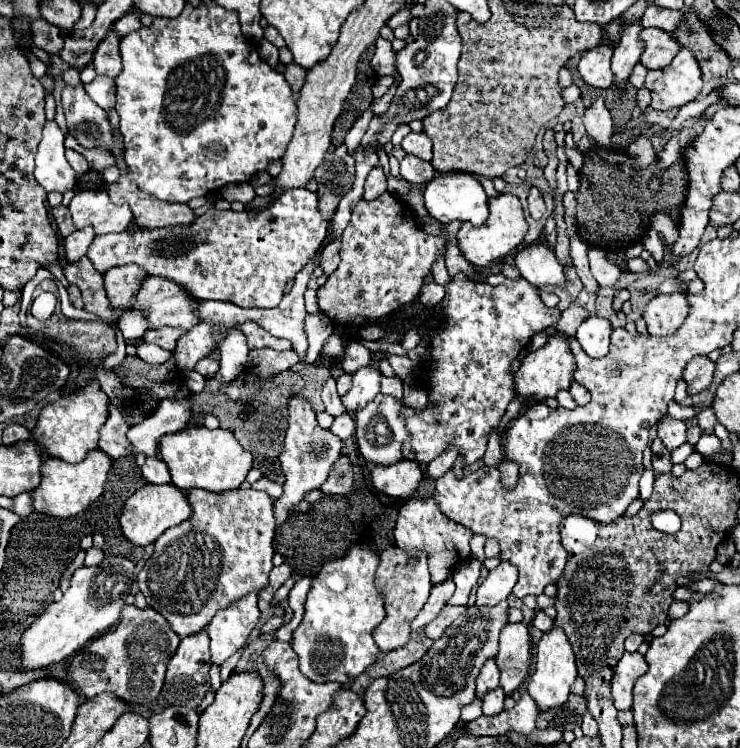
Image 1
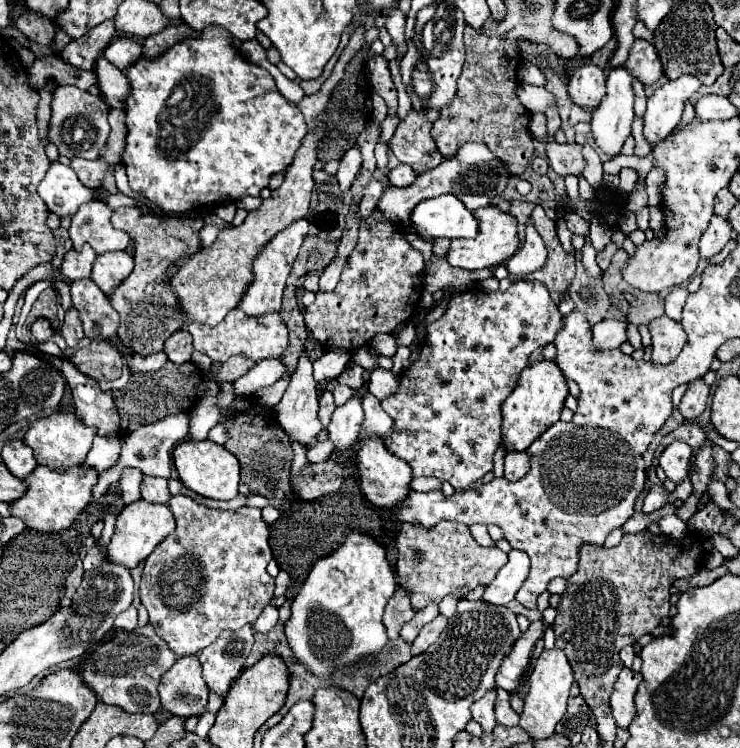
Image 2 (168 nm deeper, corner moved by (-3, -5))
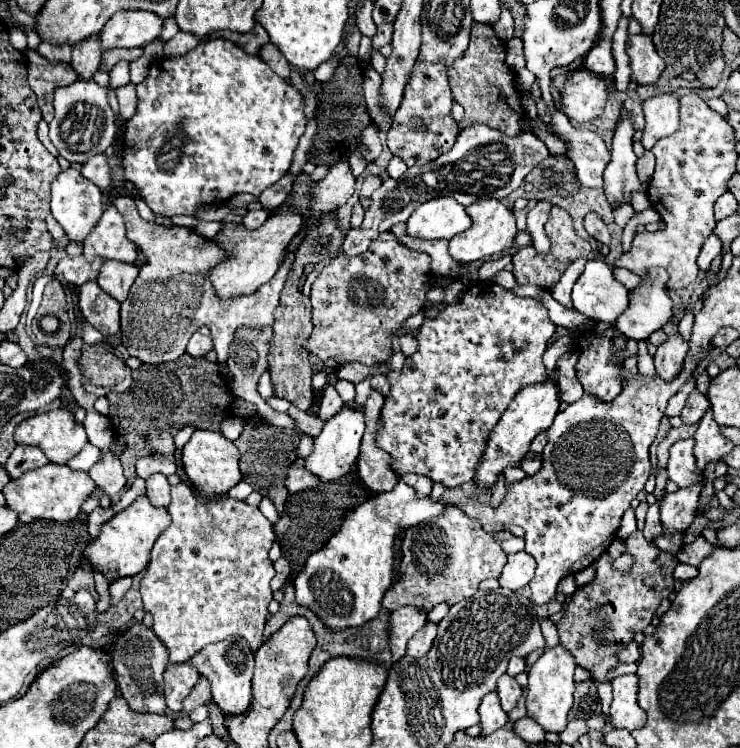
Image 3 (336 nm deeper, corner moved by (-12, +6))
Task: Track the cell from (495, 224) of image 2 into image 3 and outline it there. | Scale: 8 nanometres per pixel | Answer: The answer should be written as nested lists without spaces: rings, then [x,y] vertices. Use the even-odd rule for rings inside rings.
[[[484,198],[476,204],[470,204],[466,208],[466,212],[472,216],[472,228],[462,232],[460,236],[454,236],[450,240],[450,256],[458,262],[474,262],[480,258],[488,258],[488,256],[500,256],[504,252],[508,252],[514,244],[516,238],[516,218],[512,214],[510,208],[506,208],[500,200],[496,198]]]

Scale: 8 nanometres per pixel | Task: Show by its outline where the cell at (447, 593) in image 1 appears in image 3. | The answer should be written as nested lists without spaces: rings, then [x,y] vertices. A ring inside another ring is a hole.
[[[404,606],[390,614],[390,646],[394,660],[404,656],[408,640],[426,624],[426,620],[428,612],[414,606]]]

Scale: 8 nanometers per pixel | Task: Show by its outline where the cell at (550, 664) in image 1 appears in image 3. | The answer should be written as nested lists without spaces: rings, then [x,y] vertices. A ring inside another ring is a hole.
[[[558,644],[554,648],[548,648],[528,670],[528,694],[526,694],[528,718],[536,720],[544,730],[562,732],[568,724],[568,712],[574,704],[574,668],[576,662],[572,654],[562,644]]]

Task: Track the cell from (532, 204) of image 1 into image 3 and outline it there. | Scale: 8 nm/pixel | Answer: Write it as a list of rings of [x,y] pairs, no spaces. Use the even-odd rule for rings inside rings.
[[[552,206],[552,212],[550,212],[550,220],[546,222],[546,232],[552,240],[552,246],[548,250],[548,254],[536,254],[536,250],[524,250],[520,248],[514,256],[512,256],[512,272],[516,276],[516,282],[518,284],[538,284],[542,288],[554,288],[560,280],[560,276],[564,274],[564,270],[578,258],[586,258],[590,256],[592,248],[586,240],[578,238],[574,234],[574,228],[572,228],[572,218],[566,210],[558,208],[558,206]]]

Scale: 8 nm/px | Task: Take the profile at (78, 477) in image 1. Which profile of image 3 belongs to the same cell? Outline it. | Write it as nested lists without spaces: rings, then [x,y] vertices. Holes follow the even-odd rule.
[[[48,462],[46,466],[28,470],[28,472],[24,472],[24,476],[12,480],[12,484],[8,484],[8,488],[4,488],[4,496],[6,496],[8,508],[18,512],[20,522],[34,522],[34,520],[68,522],[80,514],[80,506],[88,500],[94,486],[96,484],[88,476],[88,472],[80,472],[80,470],[72,470],[68,466],[56,466],[56,464]]]

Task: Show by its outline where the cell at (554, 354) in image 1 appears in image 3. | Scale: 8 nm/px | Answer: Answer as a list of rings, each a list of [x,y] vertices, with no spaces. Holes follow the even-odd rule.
[[[558,372],[554,374],[554,378],[546,378],[544,382],[532,384],[532,386],[524,386],[522,392],[518,392],[514,396],[514,400],[510,402],[510,406],[506,408],[506,412],[502,414],[500,422],[496,424],[496,428],[492,430],[492,436],[488,438],[488,446],[486,452],[478,464],[478,472],[474,482],[480,488],[490,488],[496,482],[496,476],[506,468],[506,466],[518,466],[520,460],[524,458],[524,454],[530,448],[530,442],[544,430],[550,428],[554,416],[558,414],[558,406],[560,406],[560,388],[558,388]]]

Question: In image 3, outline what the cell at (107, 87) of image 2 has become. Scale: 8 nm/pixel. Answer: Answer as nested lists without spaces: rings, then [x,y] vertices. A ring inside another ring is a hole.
[[[126,84],[126,86],[116,88],[116,96],[118,96],[118,104],[120,104],[120,116],[124,120],[128,120],[132,114],[136,114],[136,104],[138,104],[136,84]]]

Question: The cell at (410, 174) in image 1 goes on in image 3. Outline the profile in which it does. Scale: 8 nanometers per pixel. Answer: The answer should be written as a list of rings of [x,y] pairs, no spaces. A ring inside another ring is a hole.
[[[394,156],[394,158],[390,160],[390,164],[388,164],[388,174],[390,174],[390,178],[396,178],[396,180],[398,180],[406,170],[408,170],[408,166],[404,164],[404,160],[400,160],[400,158],[396,158],[396,156]]]

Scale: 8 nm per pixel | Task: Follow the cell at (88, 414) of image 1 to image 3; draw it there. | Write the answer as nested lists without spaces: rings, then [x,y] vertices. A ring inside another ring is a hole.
[[[50,410],[30,416],[16,428],[14,438],[18,444],[38,446],[54,464],[66,464],[88,444],[84,426],[78,424],[68,410]]]

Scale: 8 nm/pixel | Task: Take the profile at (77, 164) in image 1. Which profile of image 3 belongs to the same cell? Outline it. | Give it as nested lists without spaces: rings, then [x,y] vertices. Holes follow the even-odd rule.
[[[94,154],[90,156],[82,166],[80,172],[84,176],[88,176],[88,180],[92,180],[98,188],[106,188],[110,186],[110,166],[108,166],[108,158],[106,154]]]

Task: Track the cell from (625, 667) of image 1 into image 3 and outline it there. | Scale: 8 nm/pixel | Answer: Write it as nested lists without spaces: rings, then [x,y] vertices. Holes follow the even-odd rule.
[[[624,674],[624,676],[616,676],[612,680],[612,706],[610,706],[610,716],[616,728],[628,728],[628,730],[636,730],[642,728],[646,724],[646,712],[640,708],[638,704],[638,674]]]

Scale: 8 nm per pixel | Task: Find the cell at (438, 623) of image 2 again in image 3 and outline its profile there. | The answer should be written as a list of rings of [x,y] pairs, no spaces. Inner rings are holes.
[[[426,622],[422,630],[418,630],[410,642],[408,642],[408,648],[406,648],[406,654],[414,656],[414,658],[420,658],[428,652],[428,648],[432,646],[434,638],[436,638],[436,632],[438,632],[438,624],[434,622]]]

